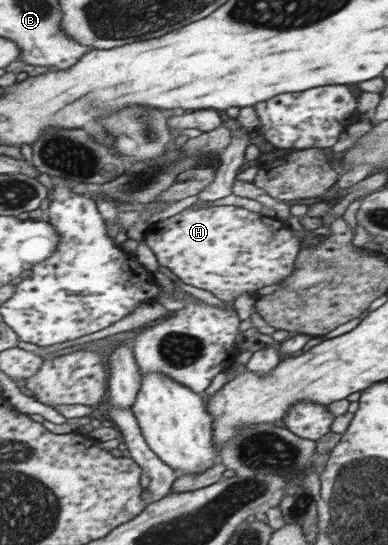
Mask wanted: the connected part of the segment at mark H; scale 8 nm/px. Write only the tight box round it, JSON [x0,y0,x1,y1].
[145,206,302,303]

